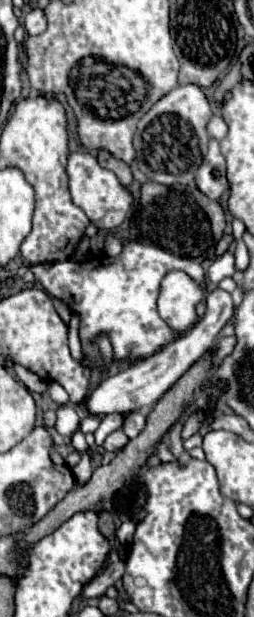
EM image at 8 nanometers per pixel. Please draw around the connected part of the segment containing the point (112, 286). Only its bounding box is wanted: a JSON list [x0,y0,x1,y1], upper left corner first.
[32,242,180,366]

